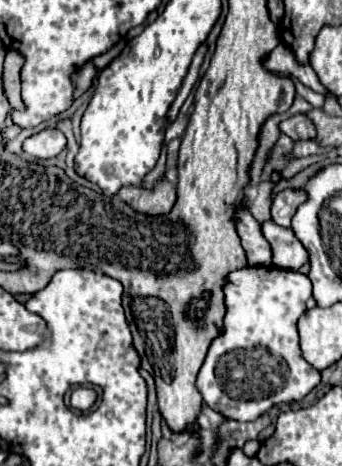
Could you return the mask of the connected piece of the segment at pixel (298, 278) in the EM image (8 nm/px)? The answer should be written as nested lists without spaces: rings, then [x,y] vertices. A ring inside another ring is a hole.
[[[247,266],[229,274],[229,284],[225,286],[225,332],[213,340],[197,376],[197,390],[209,408],[229,420],[257,420],[275,404],[305,398],[321,382],[319,370],[301,356],[299,348],[297,320],[307,310],[305,302],[309,298],[311,280],[301,272],[277,266]]]

